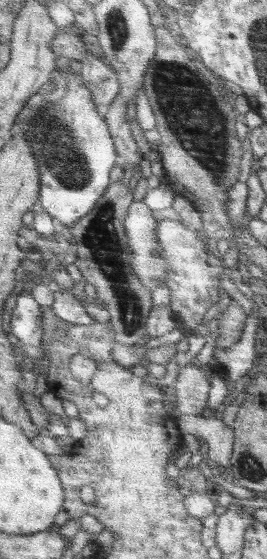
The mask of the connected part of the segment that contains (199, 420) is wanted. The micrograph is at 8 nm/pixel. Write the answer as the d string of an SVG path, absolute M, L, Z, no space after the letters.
M184 415L177 418L180 431L205 439L205 452L222 467L230 467L230 458L235 445L235 431L226 425L220 416L207 418L202 415Z

